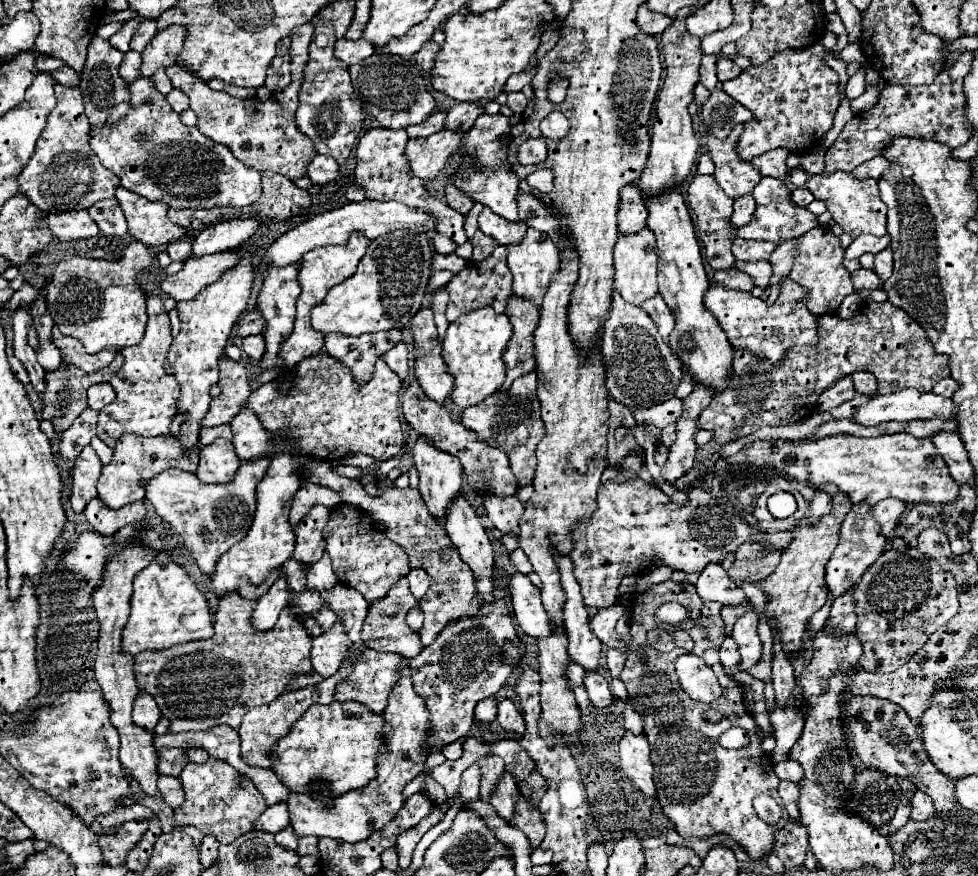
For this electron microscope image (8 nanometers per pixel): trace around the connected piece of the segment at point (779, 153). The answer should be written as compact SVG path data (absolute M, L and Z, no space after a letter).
M777 148L777 150L769 150L763 156L759 156L755 160L755 168L761 172L761 176L769 174L775 176L777 180L789 184L789 168L787 168L787 158L789 158L789 150L785 148Z

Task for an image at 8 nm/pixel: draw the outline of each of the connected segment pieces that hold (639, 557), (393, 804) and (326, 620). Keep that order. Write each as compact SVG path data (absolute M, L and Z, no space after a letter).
M607 480L599 486L597 494L597 510L589 520L579 520L573 526L573 550L571 560L575 564L575 578L581 584L583 600L589 608L605 608L605 604L617 602L617 586L621 584L623 576L639 574L651 566L671 566L673 570L685 572L701 572L709 562L721 562L727 552L735 552L743 542L763 540L773 548L785 548L789 540L793 540L791 532L757 532L749 524L745 524L731 508L725 506L723 500L713 498L703 488L689 488L689 502L685 506L677 506L671 502L659 488L649 486L643 480L629 480L629 482L615 482Z
M403 658L401 664L401 680L395 684L389 704L385 708L385 742L389 748L389 754L383 754L377 764L377 778L371 780L367 786L349 790L335 798L333 808L325 808L319 802L311 800L307 794L289 794L289 818L293 824L293 830L297 836L327 836L343 842L359 842L367 840L373 832L383 828L387 822L391 822L397 812L401 810L405 798L403 788L423 772L425 760L427 760L427 736L429 736L429 708L425 706L425 700L415 694L411 686L409 676L409 660Z
M327 606L313 611L313 614L311 614L311 616L313 616L313 618L319 622L319 626L323 632L331 630L331 628L335 626L335 620L337 620L337 616L335 616L335 614L333 614L333 611Z

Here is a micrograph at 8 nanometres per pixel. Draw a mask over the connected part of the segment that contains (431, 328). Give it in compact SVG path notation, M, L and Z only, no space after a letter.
M421 308L411 320L411 332L415 340L415 376L423 392L437 404L451 402L453 376L441 358L441 346L437 344L437 328L431 308Z

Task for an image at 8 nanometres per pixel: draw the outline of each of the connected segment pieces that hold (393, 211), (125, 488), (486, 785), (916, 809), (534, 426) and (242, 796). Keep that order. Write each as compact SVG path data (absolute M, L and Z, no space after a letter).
M365 200L365 202L349 202L343 208L319 214L295 228L291 228L289 232L285 232L281 238L277 238L265 256L267 266L275 266L275 268L285 268L289 264L295 264L301 260L301 256L317 246L329 246L329 244L345 244L349 240L349 236L353 232L363 232L369 240L389 234L393 230L399 228L407 228L407 230L415 230L415 232L429 232L435 228L433 216L417 210L417 208L409 208L401 202L379 202L379 200Z
M121 436L117 440L115 450L113 450L113 460L107 466L103 466L101 480L97 484L99 500L113 510L119 510L125 504L143 500L143 496L145 496L143 482L145 480L157 476L159 472L163 472L167 468L179 468L179 470L195 472L197 470L197 458L199 456L189 456L189 458L181 456L181 444L177 444L177 438L173 438L173 436L159 436L159 438Z
M485 756L477 762L481 766L481 800L489 802L491 792L495 790L495 786L499 784L499 780L503 778L505 772L505 764L501 764L499 756Z
M915 790L911 796L911 818L913 820L927 820L929 816L933 816L935 808L933 802L929 800L929 796L921 790Z
M529 372L517 378L509 392L495 392L489 400L481 402L479 406L463 410L463 424L465 428L475 430L483 440L497 444L503 452L507 452L511 460L511 470L519 480L519 486L531 486L533 472L535 472L535 448L543 440L543 420L539 416L539 400L537 400L537 372Z
M209 758L205 764L189 762L179 778L185 790L185 804L175 808L177 826L193 824L203 834L215 836L219 844L231 844L237 836L249 832L267 808L267 802L255 784L249 778L239 778L239 772L223 760Z

